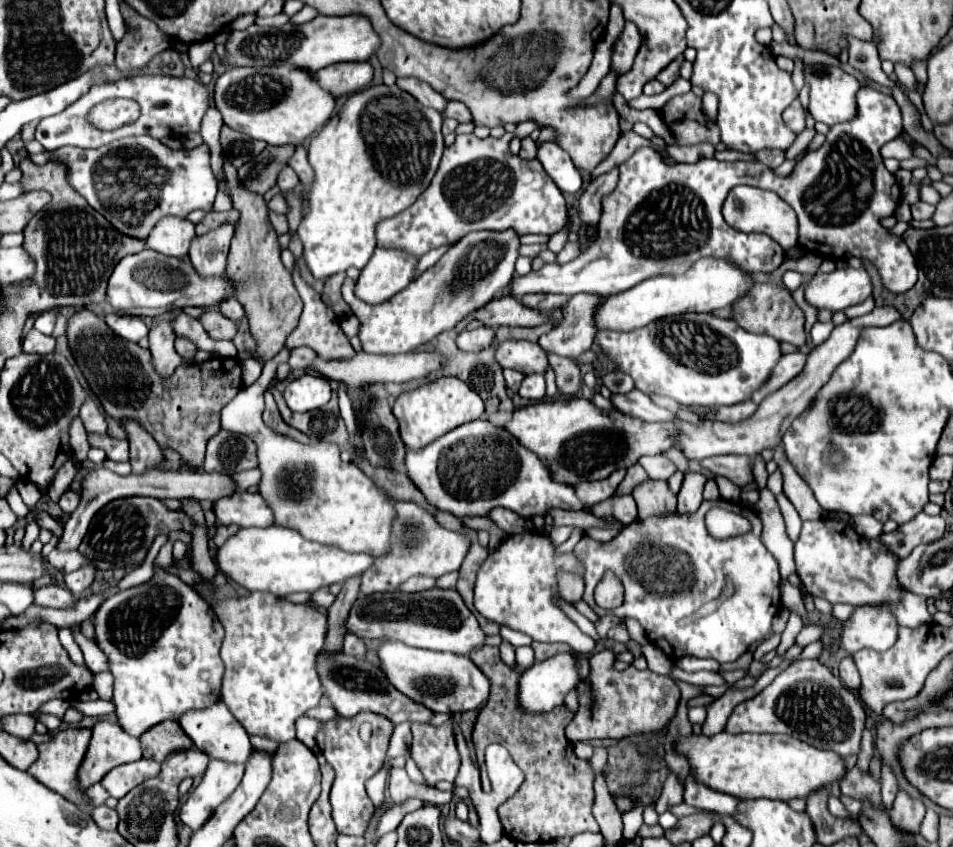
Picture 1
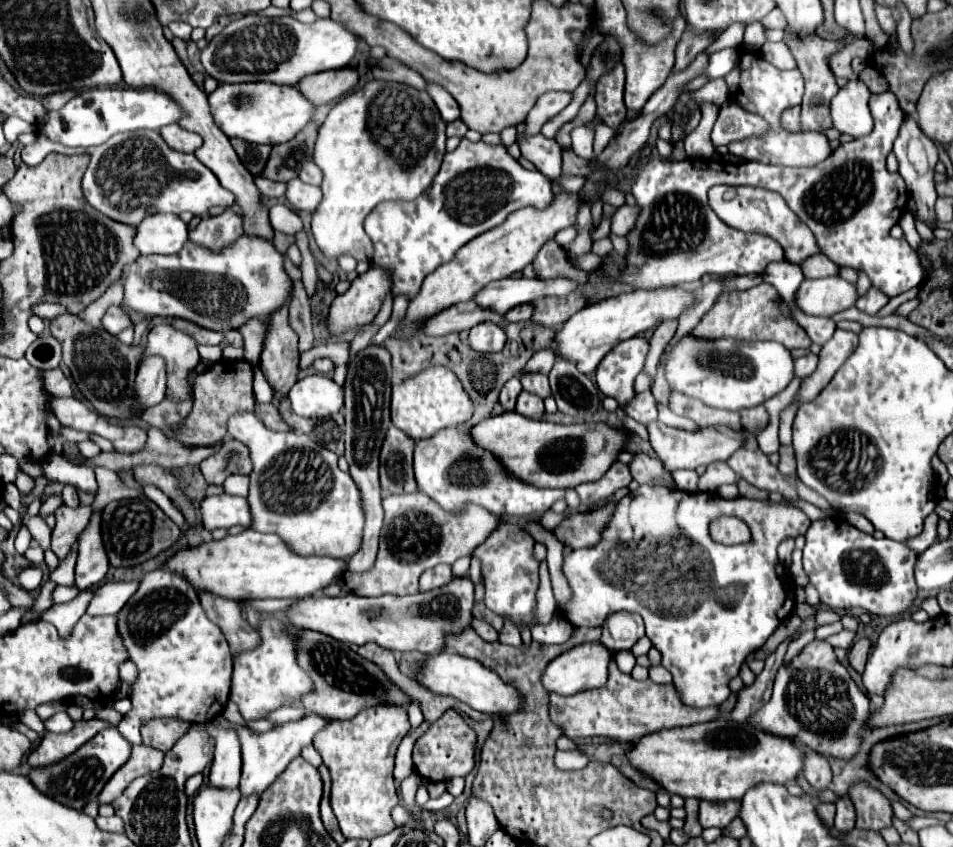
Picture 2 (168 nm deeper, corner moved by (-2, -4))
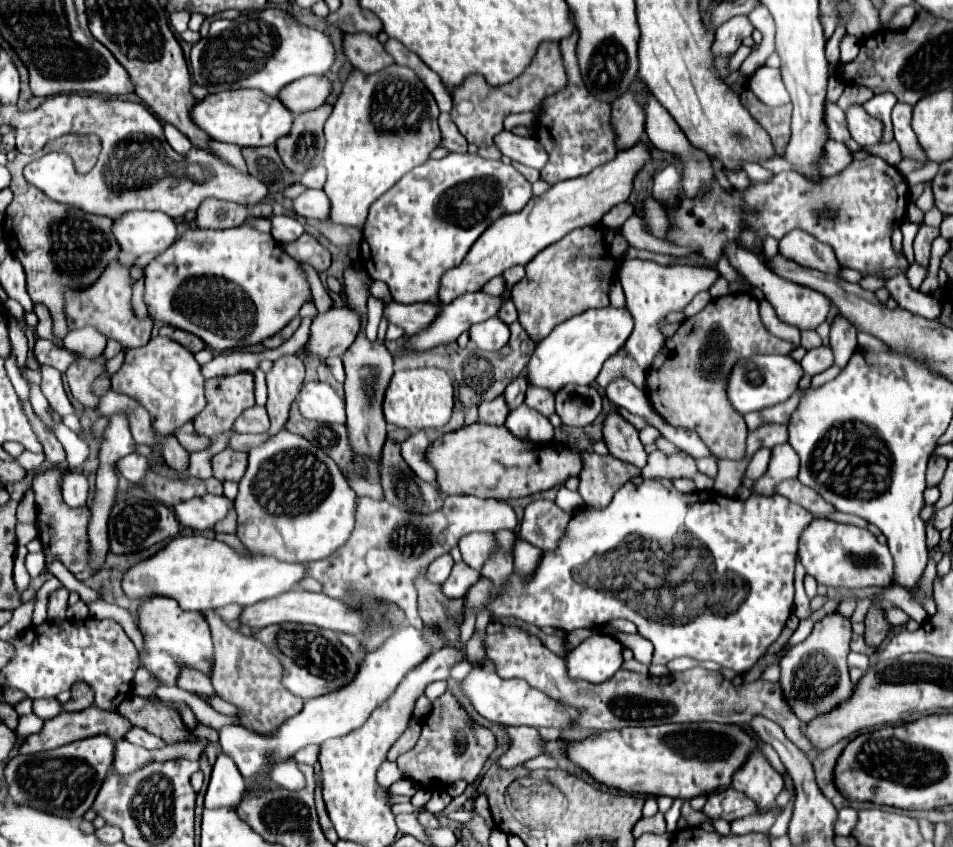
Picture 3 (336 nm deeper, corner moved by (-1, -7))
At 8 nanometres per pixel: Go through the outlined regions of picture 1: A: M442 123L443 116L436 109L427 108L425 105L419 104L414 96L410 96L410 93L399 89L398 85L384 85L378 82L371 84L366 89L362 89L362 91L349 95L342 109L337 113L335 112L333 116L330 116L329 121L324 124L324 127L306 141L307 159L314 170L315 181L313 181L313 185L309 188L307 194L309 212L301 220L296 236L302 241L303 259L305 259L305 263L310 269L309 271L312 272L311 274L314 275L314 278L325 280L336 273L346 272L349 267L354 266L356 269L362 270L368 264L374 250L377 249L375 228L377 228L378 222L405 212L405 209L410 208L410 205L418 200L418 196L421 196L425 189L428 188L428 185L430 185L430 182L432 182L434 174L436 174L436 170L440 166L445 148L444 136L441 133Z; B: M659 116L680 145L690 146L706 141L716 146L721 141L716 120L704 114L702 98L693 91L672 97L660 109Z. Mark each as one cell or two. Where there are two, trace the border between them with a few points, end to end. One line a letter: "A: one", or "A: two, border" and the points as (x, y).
A: one
B: one

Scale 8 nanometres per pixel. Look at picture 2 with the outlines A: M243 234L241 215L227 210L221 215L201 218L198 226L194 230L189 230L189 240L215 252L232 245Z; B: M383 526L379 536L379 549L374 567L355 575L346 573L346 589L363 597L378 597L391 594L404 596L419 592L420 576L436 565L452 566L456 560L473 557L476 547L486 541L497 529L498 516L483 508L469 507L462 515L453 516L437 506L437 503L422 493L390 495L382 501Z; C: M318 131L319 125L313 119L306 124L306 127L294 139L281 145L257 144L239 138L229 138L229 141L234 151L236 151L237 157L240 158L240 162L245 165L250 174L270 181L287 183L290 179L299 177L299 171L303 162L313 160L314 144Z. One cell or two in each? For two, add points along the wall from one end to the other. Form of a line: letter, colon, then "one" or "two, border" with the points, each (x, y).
A: one
B: one
C: two, border (272, 146), (264, 166), (256, 175)

